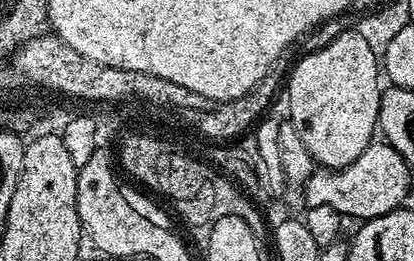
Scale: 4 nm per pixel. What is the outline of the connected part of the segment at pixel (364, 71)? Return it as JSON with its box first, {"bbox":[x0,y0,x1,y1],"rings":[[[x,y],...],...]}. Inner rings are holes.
{"bbox":[288,29,383,168],"rings":[[[357,29],[342,31],[319,51],[304,56],[290,75],[288,121],[319,168],[351,165],[375,138],[383,88],[378,87],[380,59],[373,45]]]}

